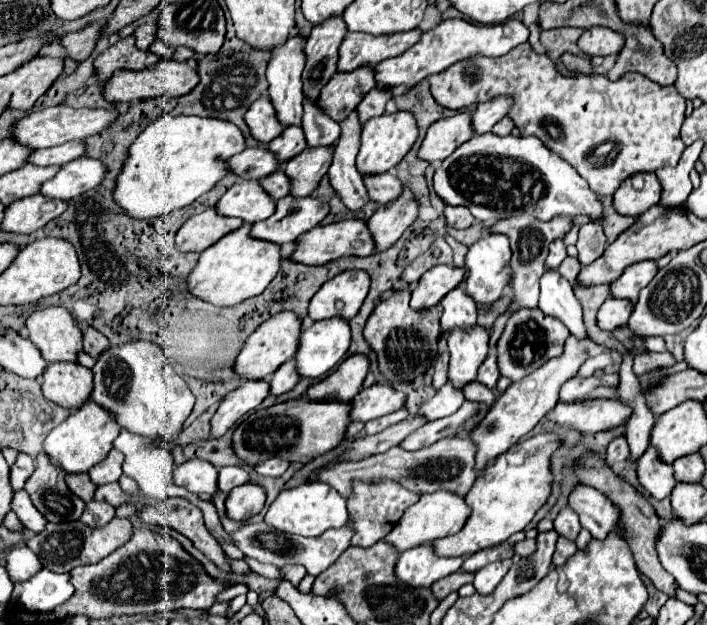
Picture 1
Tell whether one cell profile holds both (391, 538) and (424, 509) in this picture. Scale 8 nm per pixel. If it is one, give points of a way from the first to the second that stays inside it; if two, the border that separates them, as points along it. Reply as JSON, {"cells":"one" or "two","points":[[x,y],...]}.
{"cells":"one","points":[[412,531]]}

